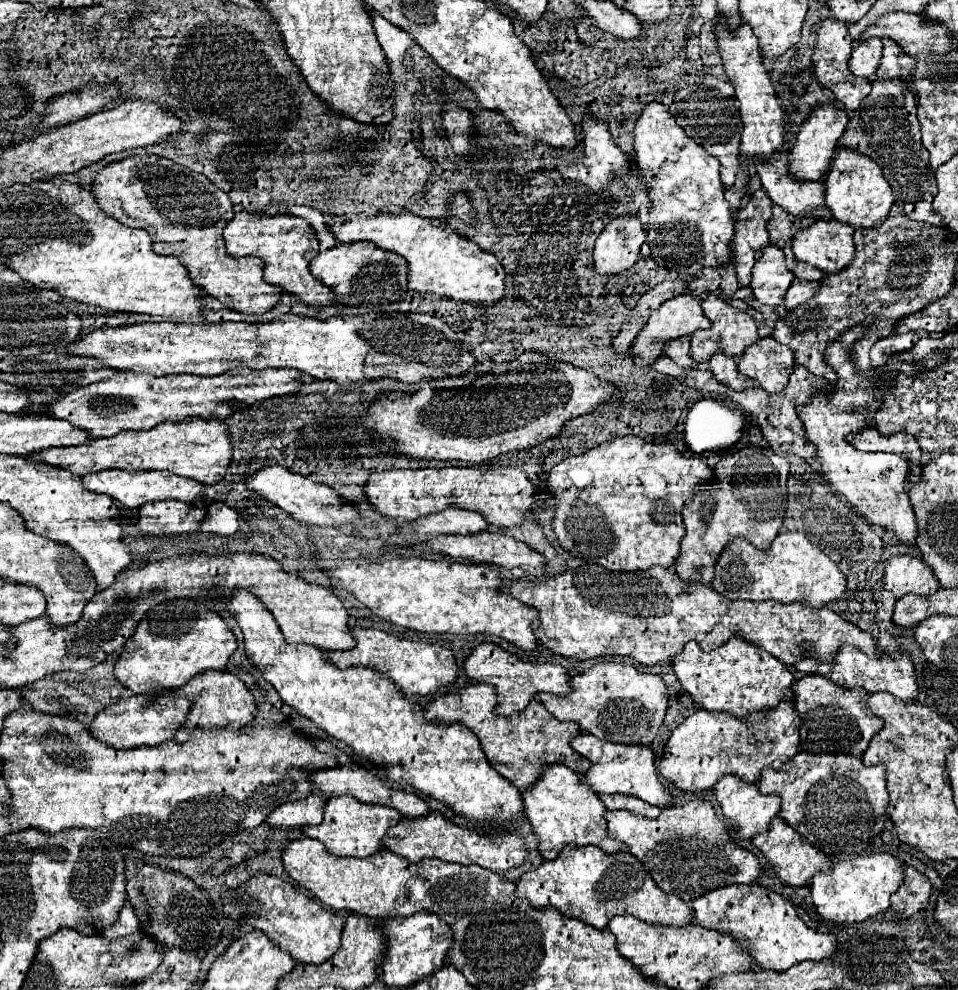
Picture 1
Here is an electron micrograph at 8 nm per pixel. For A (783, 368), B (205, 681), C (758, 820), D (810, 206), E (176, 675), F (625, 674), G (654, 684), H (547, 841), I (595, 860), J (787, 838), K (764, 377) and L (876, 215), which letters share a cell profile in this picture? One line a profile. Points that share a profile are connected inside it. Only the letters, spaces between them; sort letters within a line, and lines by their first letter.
A K
B
C
D
E
F G
H
I
J
L

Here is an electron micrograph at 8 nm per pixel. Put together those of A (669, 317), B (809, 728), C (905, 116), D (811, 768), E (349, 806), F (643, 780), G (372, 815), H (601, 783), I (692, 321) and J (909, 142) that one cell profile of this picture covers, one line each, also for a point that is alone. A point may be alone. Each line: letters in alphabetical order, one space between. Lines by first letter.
A I
B
C J
D
E G
F H

